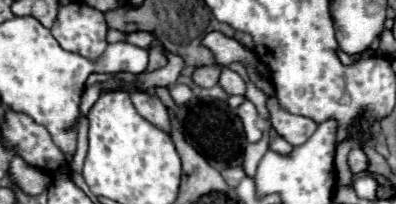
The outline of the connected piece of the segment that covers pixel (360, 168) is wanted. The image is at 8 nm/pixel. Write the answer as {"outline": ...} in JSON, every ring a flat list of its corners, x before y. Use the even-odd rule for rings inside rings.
{"outline":[[360,147,353,148,348,155,348,164,352,172,364,172,368,168,366,154]]}

